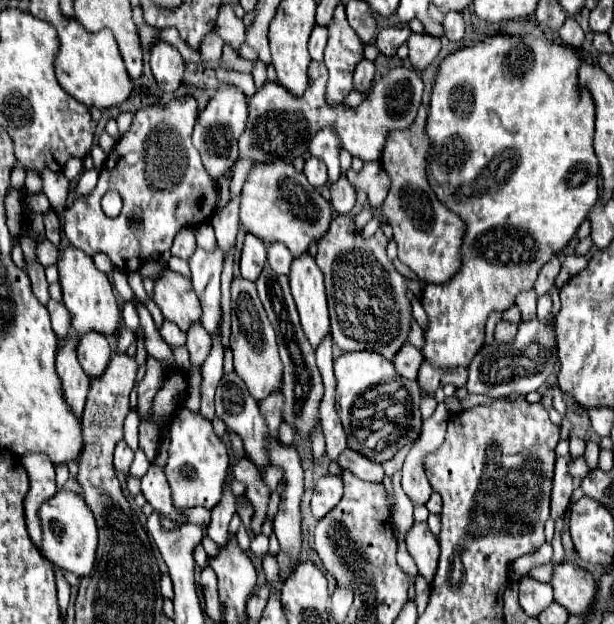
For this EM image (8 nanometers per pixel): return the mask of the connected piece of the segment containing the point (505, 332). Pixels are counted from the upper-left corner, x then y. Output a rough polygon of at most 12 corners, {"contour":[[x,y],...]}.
{"contour":[[510,321],[496,323],[494,337],[502,343],[514,339],[518,325]]}

